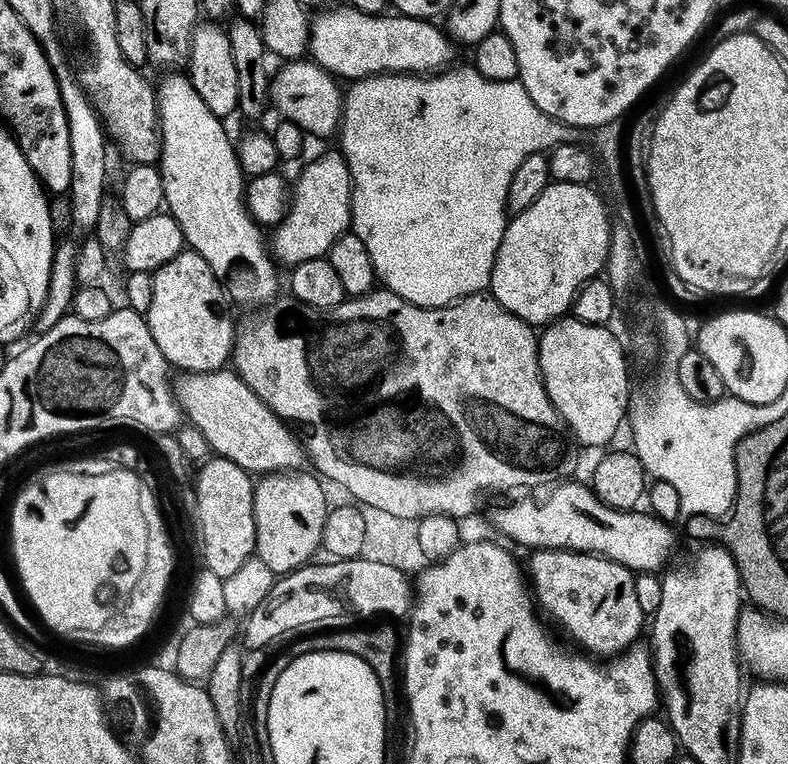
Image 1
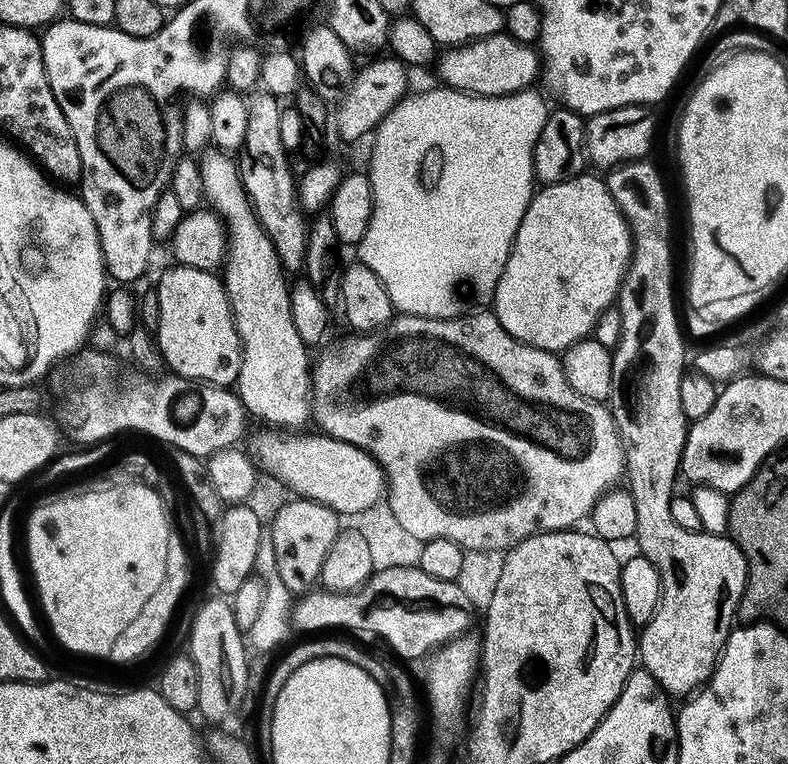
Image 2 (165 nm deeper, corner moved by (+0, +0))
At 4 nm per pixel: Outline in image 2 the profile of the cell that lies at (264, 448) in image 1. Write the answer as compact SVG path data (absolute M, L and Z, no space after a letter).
M284 430L264 431L268 432L258 433L252 444L255 463L267 475L280 479L286 489L297 497L317 500L344 518L355 518L362 510L377 507L385 499L384 469L379 460L366 454L366 450L323 434L300 436L304 434L289 434Z

